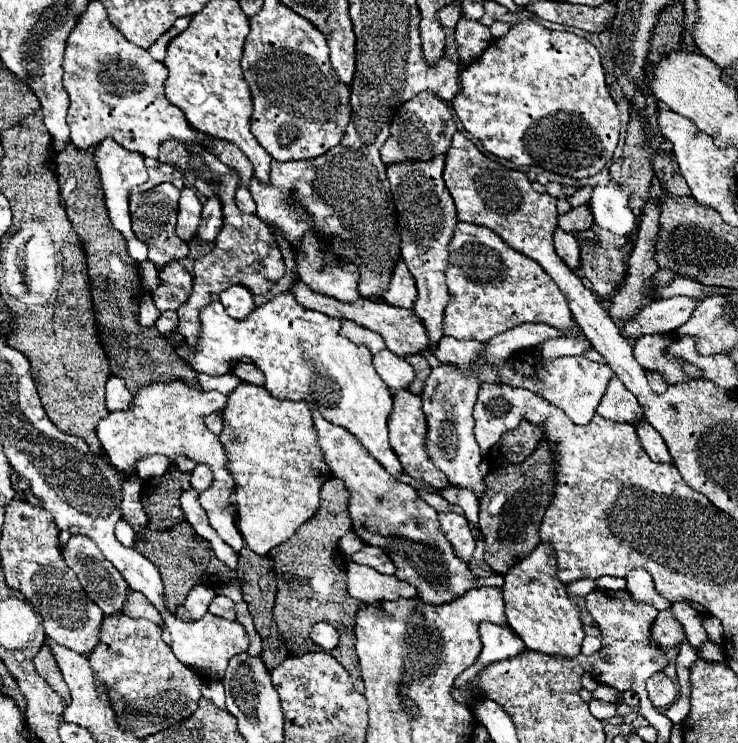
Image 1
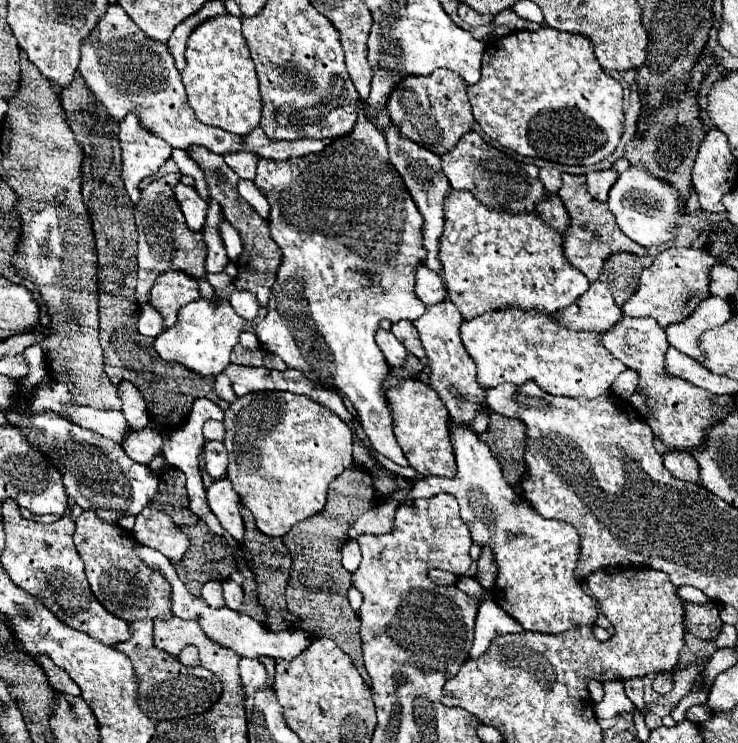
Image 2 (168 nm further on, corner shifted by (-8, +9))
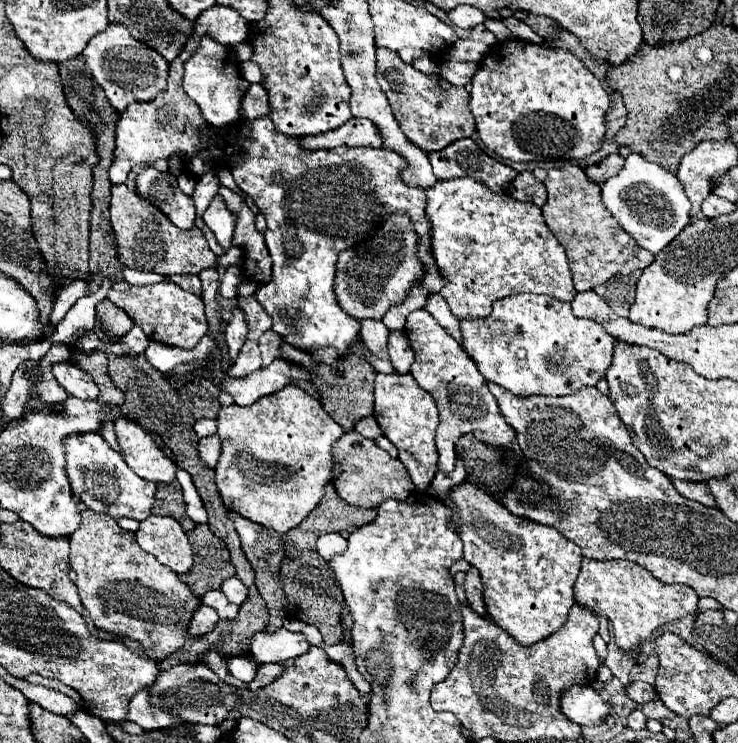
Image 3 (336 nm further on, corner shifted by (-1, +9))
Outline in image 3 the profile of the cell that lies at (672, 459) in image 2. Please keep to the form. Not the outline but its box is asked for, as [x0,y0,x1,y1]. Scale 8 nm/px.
[673,479,715,507]

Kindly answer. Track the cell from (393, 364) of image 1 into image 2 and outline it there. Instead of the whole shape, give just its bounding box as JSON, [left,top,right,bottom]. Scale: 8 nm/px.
[376,329,406,367]

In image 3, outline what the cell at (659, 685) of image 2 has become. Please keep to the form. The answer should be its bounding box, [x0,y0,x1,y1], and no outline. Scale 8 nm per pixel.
[627,681,657,705]

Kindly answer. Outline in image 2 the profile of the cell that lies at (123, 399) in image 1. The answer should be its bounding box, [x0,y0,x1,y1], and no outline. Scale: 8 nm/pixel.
[118,383,148,431]

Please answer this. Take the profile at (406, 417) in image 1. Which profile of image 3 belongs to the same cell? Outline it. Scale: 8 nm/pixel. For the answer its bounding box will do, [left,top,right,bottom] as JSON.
[375,373,439,491]

